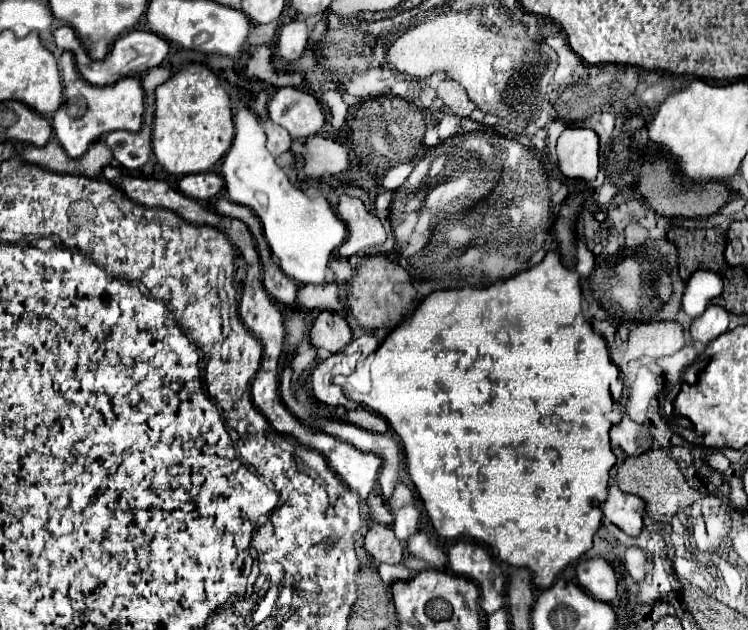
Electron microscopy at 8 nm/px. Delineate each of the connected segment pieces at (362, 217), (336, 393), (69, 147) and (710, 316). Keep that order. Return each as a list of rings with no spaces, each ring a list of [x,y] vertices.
[[[340,196],[338,204],[338,216],[346,224],[348,234],[338,250],[342,258],[352,258],[366,248],[384,244],[386,232],[376,214],[366,210],[364,202],[360,198],[350,198],[350,196]]]
[[[334,354],[330,356],[328,360],[320,362],[314,372],[312,372],[312,392],[314,392],[314,398],[318,404],[324,404],[324,406],[344,406],[348,410],[354,410],[356,408],[356,402],[348,400],[342,392],[342,386],[336,386],[332,384],[332,378],[336,374],[348,374],[348,356],[344,354]]]
[[[64,52],[60,56],[60,68],[64,84],[64,102],[60,110],[56,110],[52,126],[68,156],[80,158],[94,140],[100,140],[112,130],[128,130],[128,132],[140,130],[144,114],[144,90],[138,76],[122,78],[110,86],[92,86],[78,74],[74,56],[70,52]]]
[[[712,304],[698,318],[694,318],[690,326],[692,340],[710,344],[714,338],[718,338],[728,330],[728,322],[730,322],[730,314],[722,306]]]

